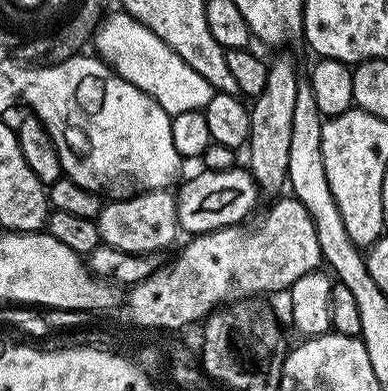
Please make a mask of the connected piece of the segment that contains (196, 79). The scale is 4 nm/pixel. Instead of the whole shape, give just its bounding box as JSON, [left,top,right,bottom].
[91,31,215,115]

